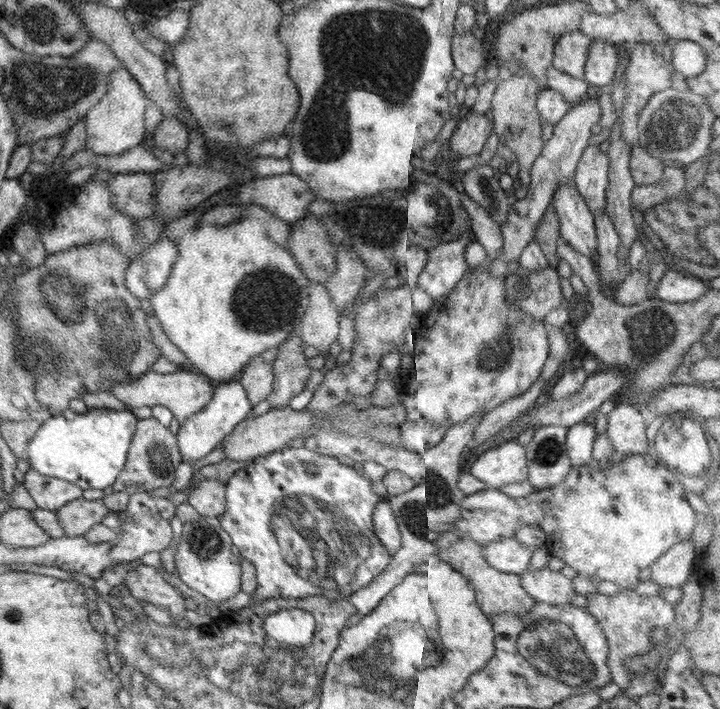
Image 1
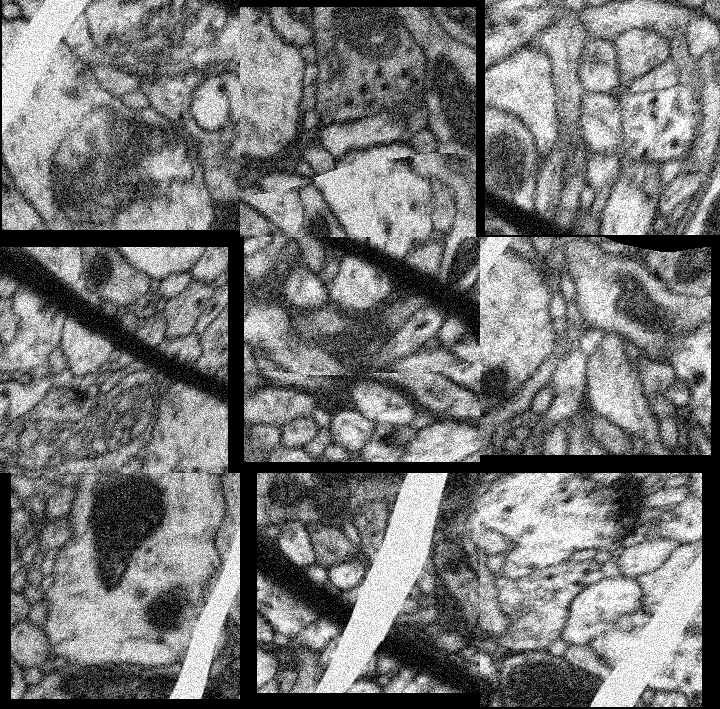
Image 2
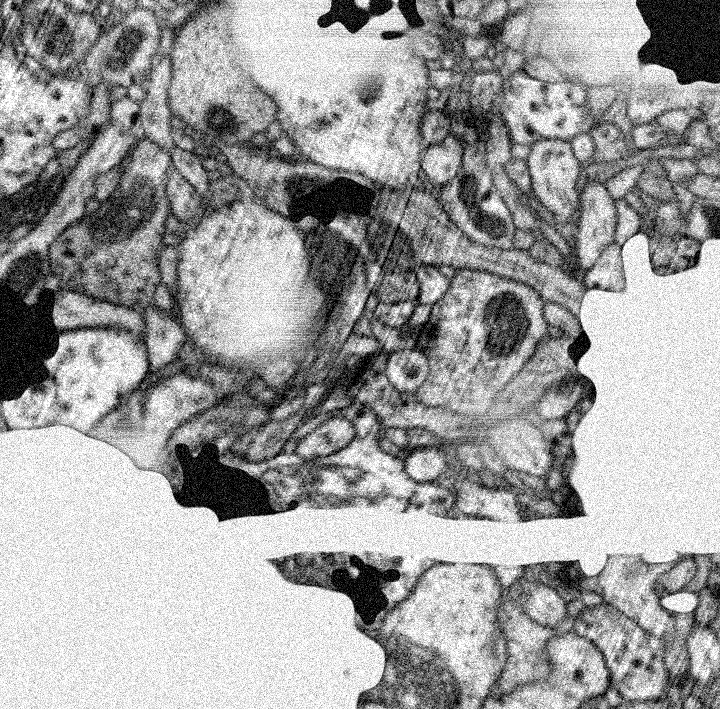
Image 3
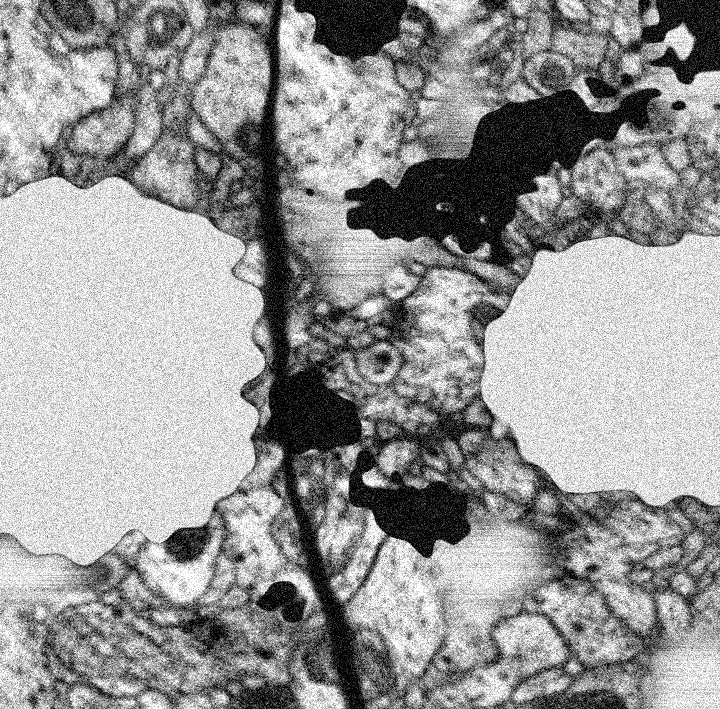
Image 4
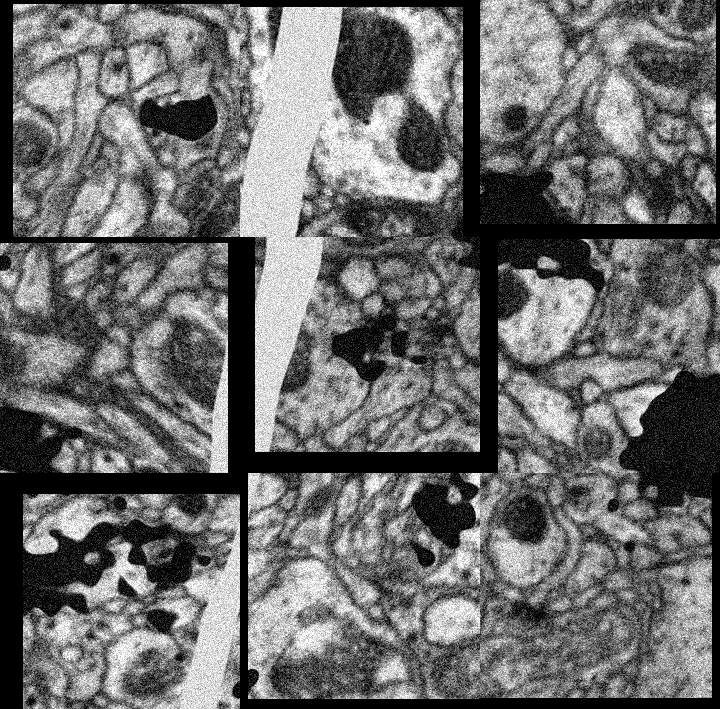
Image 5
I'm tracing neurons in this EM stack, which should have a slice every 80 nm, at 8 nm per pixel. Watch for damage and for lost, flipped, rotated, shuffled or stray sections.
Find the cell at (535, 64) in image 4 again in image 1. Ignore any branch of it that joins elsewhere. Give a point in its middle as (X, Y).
(570, 54)

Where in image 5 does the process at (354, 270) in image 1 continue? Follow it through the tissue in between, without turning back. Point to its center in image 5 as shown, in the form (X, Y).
(444, 256)

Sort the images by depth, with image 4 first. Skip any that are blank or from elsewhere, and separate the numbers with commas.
4, 3, 2, 5, 1

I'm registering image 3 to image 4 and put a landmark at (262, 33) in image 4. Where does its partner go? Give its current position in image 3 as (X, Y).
(221, 26)

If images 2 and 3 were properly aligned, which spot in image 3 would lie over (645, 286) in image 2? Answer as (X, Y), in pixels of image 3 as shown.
(97, 51)

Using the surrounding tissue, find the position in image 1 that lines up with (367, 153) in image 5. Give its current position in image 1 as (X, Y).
(386, 151)

